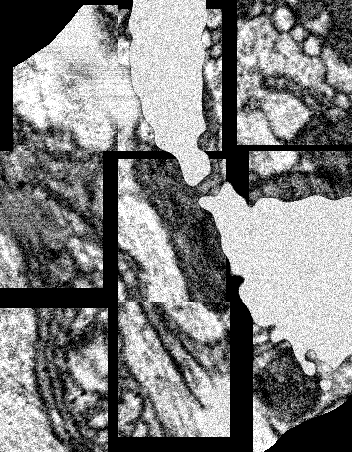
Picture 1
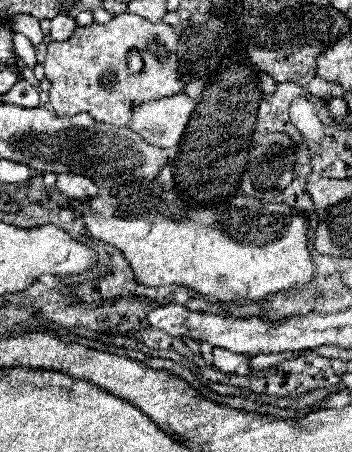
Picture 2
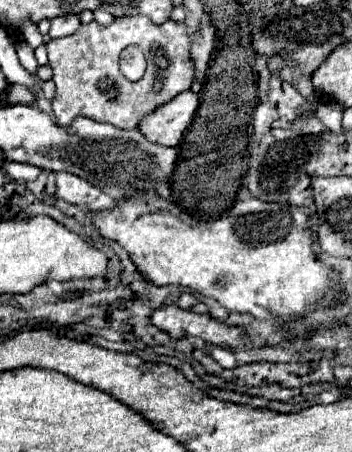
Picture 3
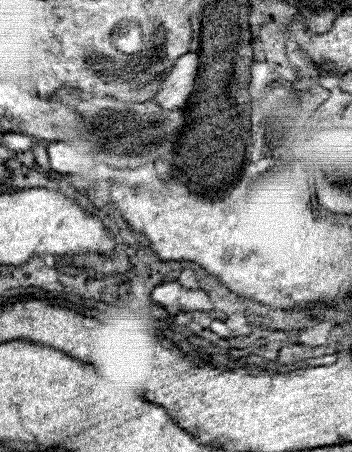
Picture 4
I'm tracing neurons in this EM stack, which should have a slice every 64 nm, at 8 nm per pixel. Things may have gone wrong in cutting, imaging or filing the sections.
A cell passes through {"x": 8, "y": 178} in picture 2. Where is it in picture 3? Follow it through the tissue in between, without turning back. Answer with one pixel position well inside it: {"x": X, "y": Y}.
{"x": 21, "y": 173}

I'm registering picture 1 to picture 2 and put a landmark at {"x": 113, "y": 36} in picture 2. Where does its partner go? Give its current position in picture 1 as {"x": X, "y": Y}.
{"x": 301, "y": 67}

